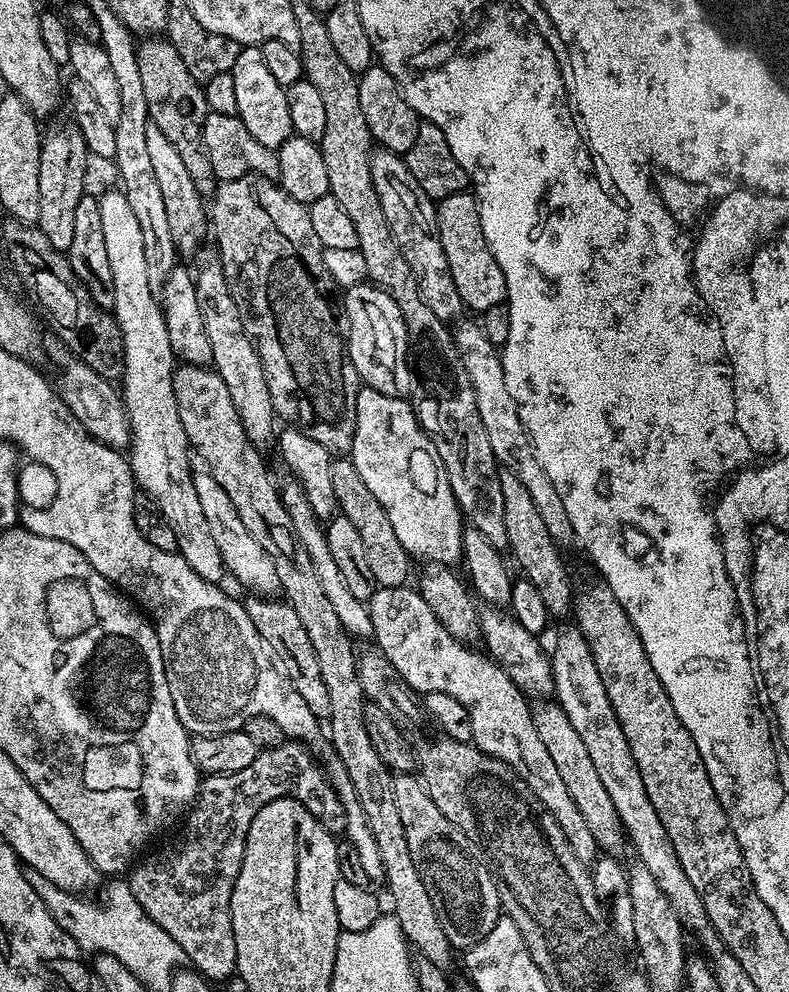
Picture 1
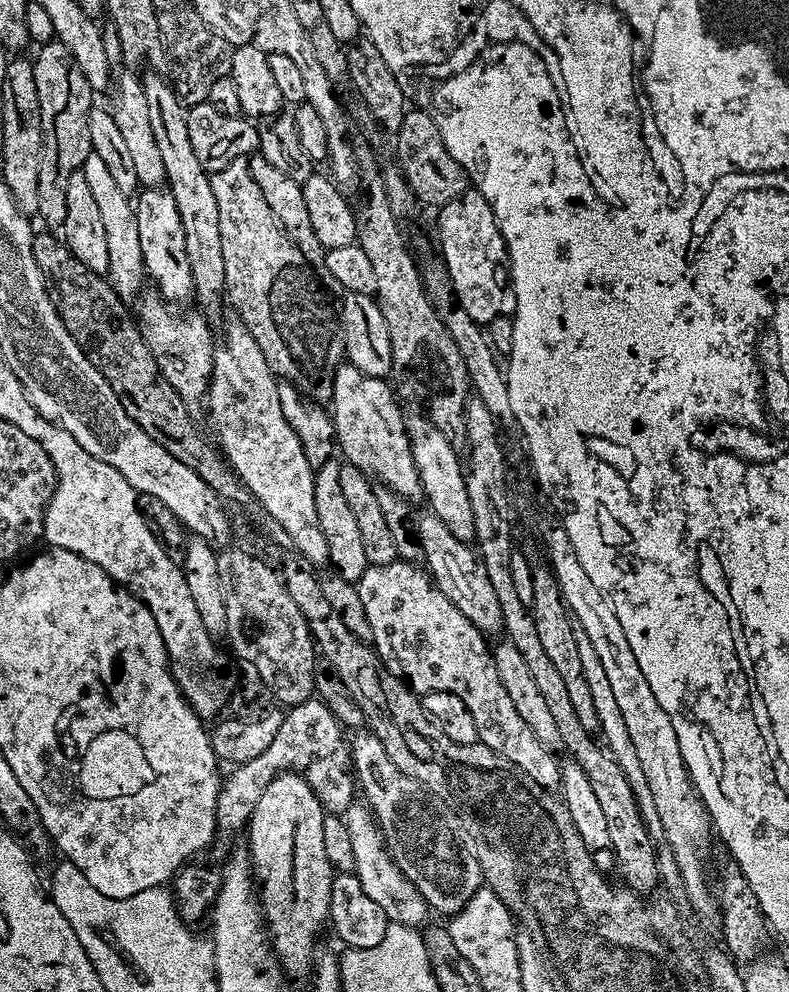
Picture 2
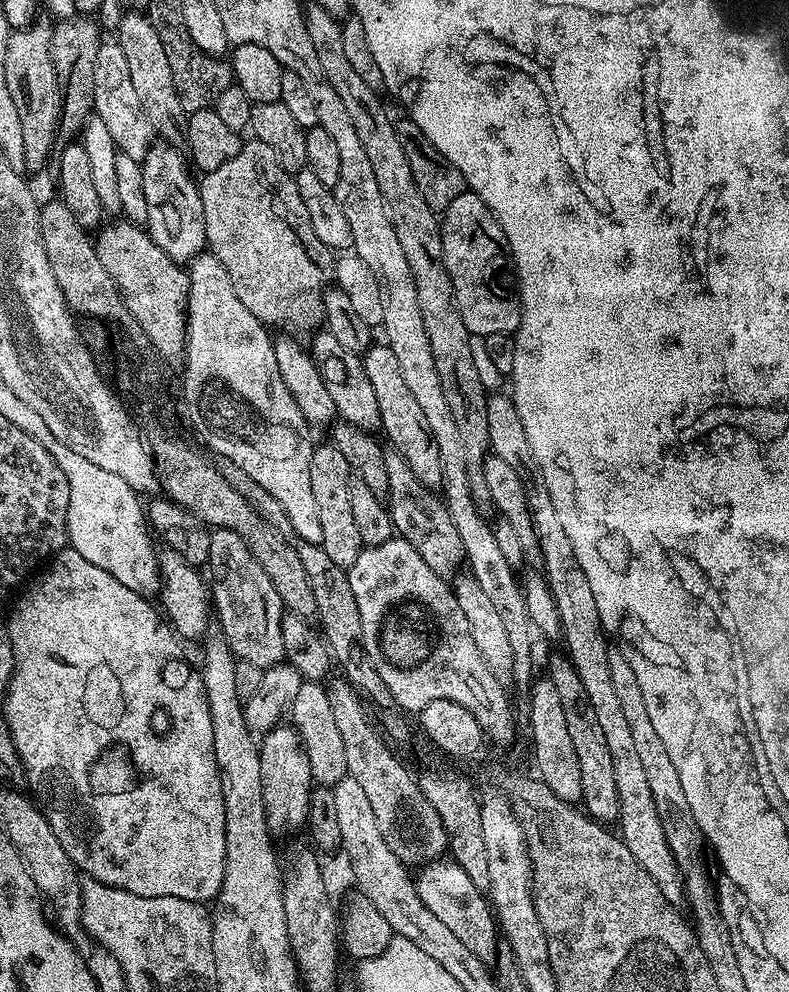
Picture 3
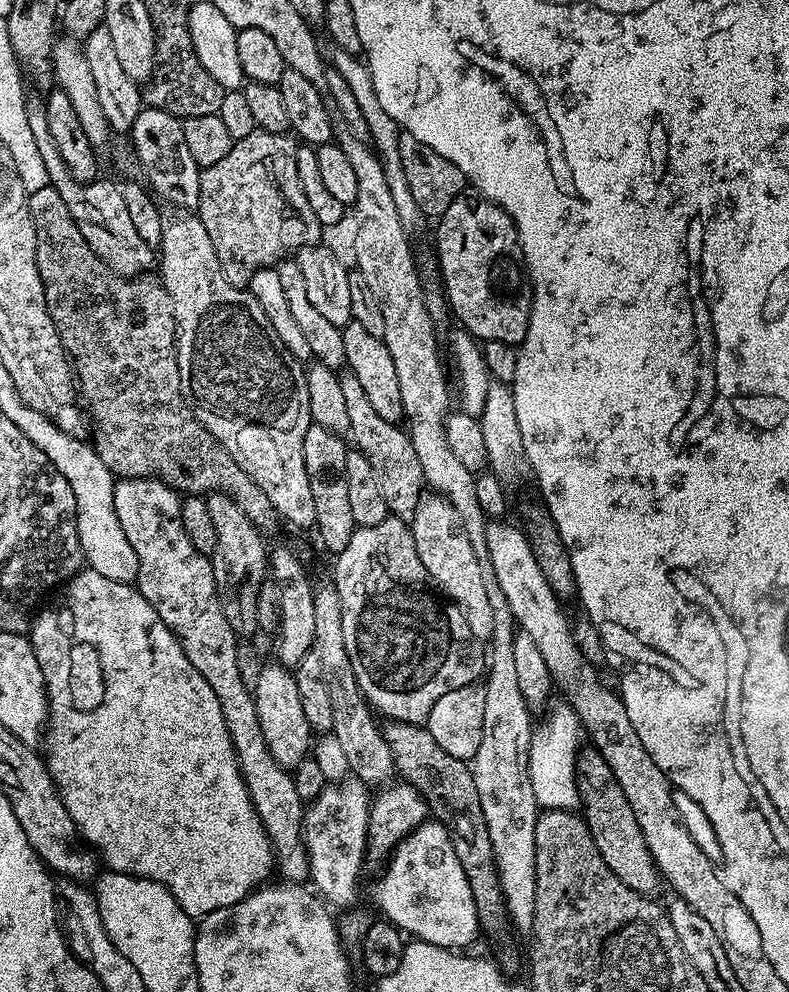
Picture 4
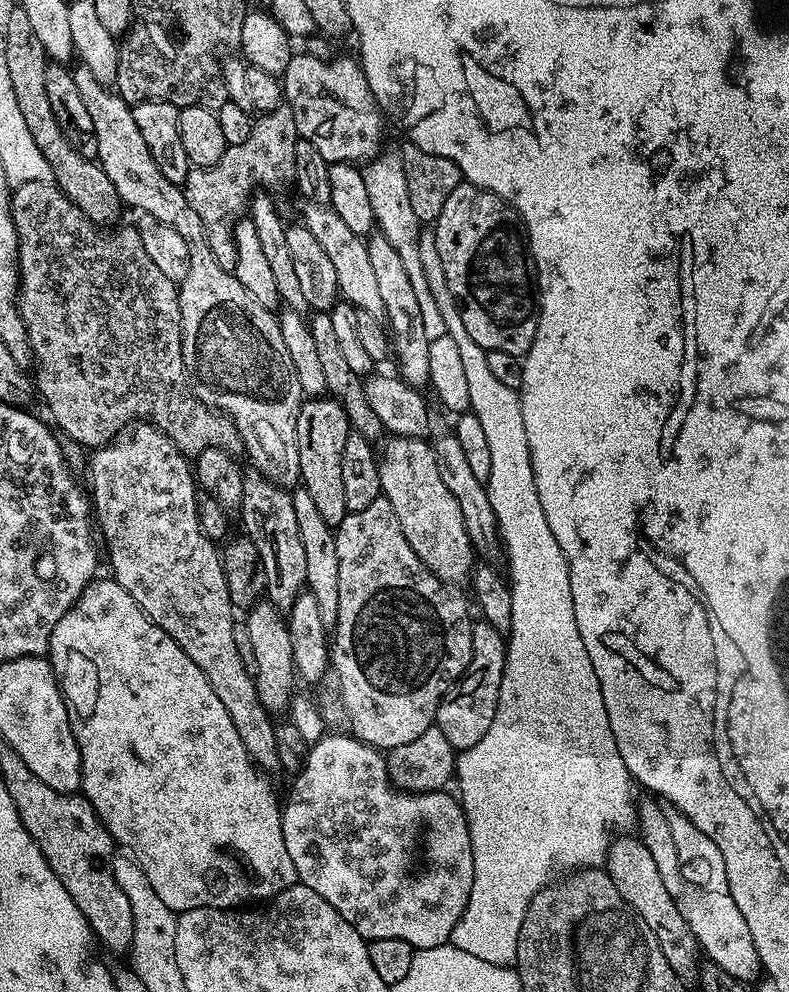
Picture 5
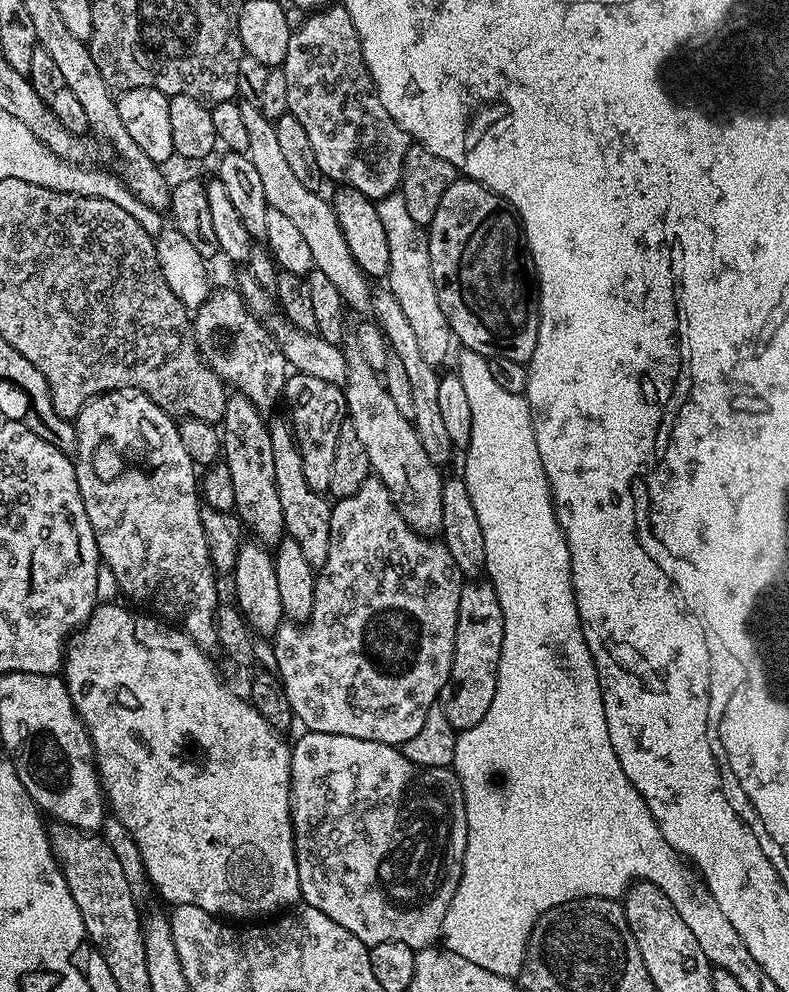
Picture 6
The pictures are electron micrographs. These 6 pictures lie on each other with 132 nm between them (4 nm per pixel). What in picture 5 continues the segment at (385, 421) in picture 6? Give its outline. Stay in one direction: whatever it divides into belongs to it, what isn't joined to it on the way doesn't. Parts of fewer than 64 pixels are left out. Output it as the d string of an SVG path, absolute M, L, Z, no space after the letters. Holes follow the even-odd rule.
M392 436L378 452L380 465L380 491L394 506L398 526L410 542L410 550L449 586L457 586L469 579L474 567L472 540L458 507L458 498L442 483L438 466L434 462L431 443L419 436Z

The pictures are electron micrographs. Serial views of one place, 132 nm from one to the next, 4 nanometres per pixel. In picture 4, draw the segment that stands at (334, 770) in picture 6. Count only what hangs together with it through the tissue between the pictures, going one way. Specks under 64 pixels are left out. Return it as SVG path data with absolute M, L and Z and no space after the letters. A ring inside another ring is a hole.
M355 778L329 783L304 809L304 845L311 883L329 905L337 904L340 910L351 909L360 892L360 871L366 865L369 809L369 789ZM431 818L425 820L396 847L386 867L384 877L376 884L376 904L383 919L409 937L425 940L434 946L464 950L467 944L475 942L480 932L478 910L474 906L474 894L470 894L470 882L466 882L462 862L458 862L458 854L454 854L452 833L446 825Z

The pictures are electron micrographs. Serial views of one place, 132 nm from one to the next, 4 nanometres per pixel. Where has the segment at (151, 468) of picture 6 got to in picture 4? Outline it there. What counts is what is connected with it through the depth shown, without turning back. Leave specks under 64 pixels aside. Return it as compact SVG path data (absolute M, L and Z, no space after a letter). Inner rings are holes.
M151 476L142 478L117 479L114 490L114 512L118 514L118 522L122 522L122 530L126 534L126 542L134 546L134 554L138 554L138 574L134 587L158 610L158 618L166 622L166 626L178 638L186 658L210 682L210 690L214 690L214 698L218 698L218 706L222 706L222 718L226 718L226 730L232 739L236 751L236 761L240 767L240 775L244 778L244 785L256 807L258 818L272 839L274 864L281 872L283 879L288 882L304 882L309 879L308 855L304 845L304 809L306 801L298 798L298 790L294 786L294 778L289 769L274 762L274 754L270 754L270 746L266 746L266 737L262 735L262 725L258 723L258 710L253 689L242 682L238 674L238 654L236 645L238 633L226 622L226 614L220 605L220 595L214 582L214 570L211 559L194 550L194 542L186 535L182 526L182 510L180 509L181 493L163 484Z

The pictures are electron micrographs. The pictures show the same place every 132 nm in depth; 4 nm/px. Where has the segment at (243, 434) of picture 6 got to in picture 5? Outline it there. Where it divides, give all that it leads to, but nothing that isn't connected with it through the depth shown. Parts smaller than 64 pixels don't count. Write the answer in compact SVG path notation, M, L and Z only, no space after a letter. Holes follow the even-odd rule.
M255 470L244 472L242 502L238 515L244 519L243 531L258 546L266 570L266 598L275 608L286 610L305 587L306 553L298 535L298 518L294 515L292 492L279 488Z

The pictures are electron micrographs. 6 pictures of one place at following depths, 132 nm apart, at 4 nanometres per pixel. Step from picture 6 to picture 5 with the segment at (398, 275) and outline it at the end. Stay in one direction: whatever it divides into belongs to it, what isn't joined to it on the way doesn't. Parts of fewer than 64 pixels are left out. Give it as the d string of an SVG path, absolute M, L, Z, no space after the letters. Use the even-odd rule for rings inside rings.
M383 151L380 155L373 157L363 167L362 174L365 179L366 190L370 194L370 206L373 207L377 229L390 242L390 246L393 246L394 250L397 251L402 266L406 269L407 277L410 279L415 298L418 301L419 314L422 316L422 328L430 341L447 333L445 322L434 303L434 296L429 293L429 287L423 273L418 251L422 222L411 209L410 194L407 193L405 166L402 165L399 151L388 151Z

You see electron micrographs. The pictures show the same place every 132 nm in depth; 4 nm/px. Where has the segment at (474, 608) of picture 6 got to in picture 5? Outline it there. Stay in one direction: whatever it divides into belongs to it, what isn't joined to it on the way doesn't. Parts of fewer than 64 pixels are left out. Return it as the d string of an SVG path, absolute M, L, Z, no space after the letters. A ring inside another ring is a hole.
M480 618L473 623L470 646L472 647L470 662L460 679L440 700L434 721L434 727L442 730L446 742L450 742L450 746L457 750L475 746L486 735L486 730L490 730L490 722L494 722L504 673L506 636Z

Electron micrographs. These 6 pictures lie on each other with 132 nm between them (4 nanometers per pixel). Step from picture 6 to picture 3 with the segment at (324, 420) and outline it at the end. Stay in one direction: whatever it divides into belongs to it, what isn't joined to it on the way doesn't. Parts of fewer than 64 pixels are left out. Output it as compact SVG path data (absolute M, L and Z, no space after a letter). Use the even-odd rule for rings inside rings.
M325 442L325 444L317 443L312 449L312 457L310 458L310 486L318 509L318 519L322 522L322 542L320 547L326 550L326 555L333 560L334 566L345 570L352 568L354 562L358 562L358 554L361 548L364 547L362 538L358 538L358 526L354 522L354 513L350 511L349 479L350 467L339 447L331 442Z

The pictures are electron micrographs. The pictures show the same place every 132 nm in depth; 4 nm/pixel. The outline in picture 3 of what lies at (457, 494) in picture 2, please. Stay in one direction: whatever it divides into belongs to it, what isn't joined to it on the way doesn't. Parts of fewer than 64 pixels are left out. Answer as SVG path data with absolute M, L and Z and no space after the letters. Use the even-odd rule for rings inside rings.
M376 342L364 349L362 359L366 378L370 378L370 386L374 386L374 395L378 402L378 414L380 415L380 428L388 435L388 440L392 443L391 447L404 457L410 470L418 474L418 478L425 486L435 489L443 485L444 463L438 446L434 442L430 422L426 422L426 413L422 410L422 406L418 406L414 393L406 387L406 378L402 378L402 366L398 366L398 358L394 350L390 350L386 342Z

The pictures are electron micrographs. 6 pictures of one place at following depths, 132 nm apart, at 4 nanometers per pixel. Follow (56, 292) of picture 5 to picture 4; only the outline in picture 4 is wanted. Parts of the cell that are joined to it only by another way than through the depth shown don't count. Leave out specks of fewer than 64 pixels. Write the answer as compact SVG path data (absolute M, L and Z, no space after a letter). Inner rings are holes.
M50 186L42 190L34 190L29 195L28 208L32 212L32 221L36 231L36 265L38 266L38 274L42 278L42 286L46 294L48 313L50 318L54 318L54 326L58 330L62 346L68 351L68 359L74 365L78 392L82 397L83 407L90 417L90 436L92 432L93 437L91 436L91 439L94 441L95 450L102 458L102 462L106 462L106 466L113 476L125 480L151 476L160 480L163 484L168 484L181 494L221 492L230 498L234 498L234 502L238 502L238 507L242 509L242 514L246 514L246 518L250 518L250 522L253 526L259 528L261 533L269 534L268 532L274 531L276 527L281 527L282 521L278 510L274 510L274 502L270 502L270 498L266 498L266 494L262 491L262 486L258 486L258 482L254 482L254 478L250 478L250 474L246 474L246 470L242 470L242 466L238 466L238 462L234 462L234 458L230 458L228 451L203 428L192 409L188 407L188 399L184 396L182 382L178 374L176 323L172 314L172 298L168 295L163 283L152 274L141 274L129 278L120 276L114 270L110 270L110 266L106 266L102 262L102 258L98 258L98 254L94 254L94 250L90 250L86 238L82 238L82 230L78 230L74 218L70 218L70 210L66 210L66 202L62 202L61 196L58 195L58 190L54 190Z

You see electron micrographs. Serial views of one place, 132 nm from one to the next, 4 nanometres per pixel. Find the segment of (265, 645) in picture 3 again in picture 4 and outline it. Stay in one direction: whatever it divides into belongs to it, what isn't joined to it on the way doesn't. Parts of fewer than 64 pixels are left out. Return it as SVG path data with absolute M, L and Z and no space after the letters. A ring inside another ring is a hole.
M209 492L206 499L210 506L210 518L214 518L214 530L218 530L218 542L214 545L214 554L210 559L214 570L214 582L220 595L220 605L226 614L226 622L230 622L232 629L241 637L248 638L251 637L248 636L251 632L257 631L258 594L262 585L266 583L266 573L270 568L270 552L267 547L264 549L265 537L260 529L253 526L250 518L246 518L246 514L242 514L242 509L238 507L238 502L234 502L234 498L230 498L221 492Z

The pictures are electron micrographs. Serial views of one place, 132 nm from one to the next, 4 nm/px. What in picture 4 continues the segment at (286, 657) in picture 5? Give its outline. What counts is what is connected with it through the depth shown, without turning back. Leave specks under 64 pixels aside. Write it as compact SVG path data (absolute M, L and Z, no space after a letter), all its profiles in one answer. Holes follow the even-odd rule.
M279 662L265 663L262 674L258 674L254 695L258 723L262 725L262 735L266 737L266 746L270 746L270 754L274 754L274 762L289 770L296 769L301 762L309 759L314 733L302 711L302 698L298 698L295 675Z

